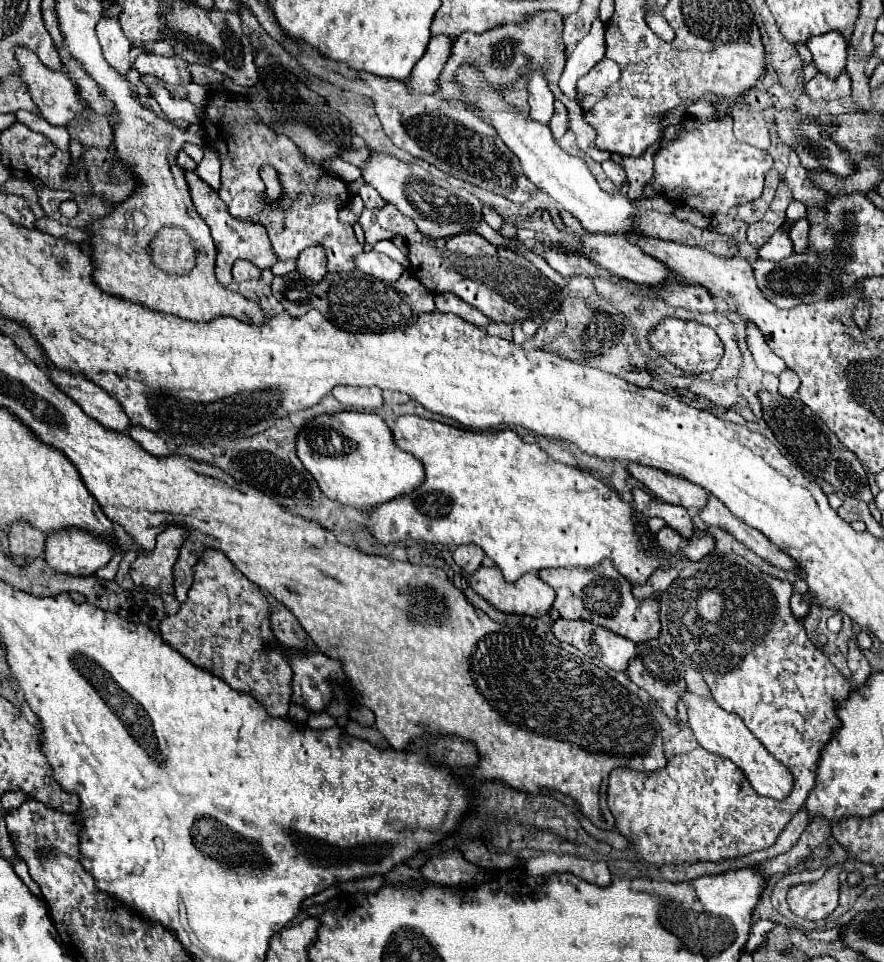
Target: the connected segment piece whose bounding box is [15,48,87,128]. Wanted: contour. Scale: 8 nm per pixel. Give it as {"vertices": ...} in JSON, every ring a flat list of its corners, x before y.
{"vertices":[[17,48,15,52,17,52,15,56,17,56,17,60,19,60,19,66,21,66,21,78,27,82,27,88,29,88,29,92,31,92,31,98,33,98,33,102,39,106,41,116,43,116,47,122,51,122,51,124,55,124,55,126,65,126,65,128,67,128,67,124,69,124,73,118,77,118,77,114,81,114,81,116,87,114,87,110,83,108,83,102,81,102,79,96,77,96,77,88,75,88,75,84,67,78,67,74,47,70,47,68,39,62,39,58,37,58,31,50,27,50,27,48]]}

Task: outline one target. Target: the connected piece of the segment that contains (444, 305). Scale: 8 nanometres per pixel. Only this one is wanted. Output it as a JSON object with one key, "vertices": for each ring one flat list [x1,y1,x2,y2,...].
{"vertices":[[451,292,449,294,435,294,435,306,439,312,451,312,451,314,455,314,455,316,459,316,479,328,485,328,491,324,491,320,483,312,475,310,471,304,463,302,461,298,457,298]]}

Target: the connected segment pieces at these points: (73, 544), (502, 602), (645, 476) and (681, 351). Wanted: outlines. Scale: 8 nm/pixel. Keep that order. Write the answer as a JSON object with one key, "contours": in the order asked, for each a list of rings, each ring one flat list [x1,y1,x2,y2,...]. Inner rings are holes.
{"contours":[[[61,530,47,538,45,562,59,574,93,576,111,558,111,546,83,530]],[[481,566,469,580,471,588,483,596,491,606,495,606,497,610,501,612,507,612,507,614,525,614,525,616,543,616,549,612,553,600,555,600,555,592,551,590,551,586,543,584,543,580,537,576,537,574,523,574,519,580,515,582,507,582,501,574,501,570,497,566,491,566,491,568,485,568]],[[627,464,627,470,635,480,639,480,645,488,649,488,659,500,667,504,677,504,683,508,701,508,703,502,707,502,707,490,681,476,639,464]],[[673,318,665,320,655,330,651,330,649,342,665,358,669,358,677,368,681,368,683,372,689,372,689,374,701,374,701,372,715,370,715,366,719,364,719,360,723,356,723,346,721,346,719,336,711,328,707,328,699,322,683,322,683,320,673,320]]]}

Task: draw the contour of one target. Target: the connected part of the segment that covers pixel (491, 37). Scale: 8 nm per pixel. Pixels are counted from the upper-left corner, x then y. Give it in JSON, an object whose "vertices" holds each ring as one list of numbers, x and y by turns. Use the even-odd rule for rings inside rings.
{"vertices":[[543,12,531,16,523,26,499,26,499,30,489,30,489,34,461,34,451,48,451,56,439,76,439,94,445,100,461,100,467,104,467,108,475,114,479,114,475,102,465,98,465,92,457,84,457,70,463,64,469,64,477,68,487,84,493,90,499,90,501,86,517,82,521,76,527,74,527,70,539,68,543,70,545,78,549,80,551,92,555,94,557,100,563,100,563,92,559,88,559,78,565,68,565,46,561,40,563,32,563,18,555,12]]}

